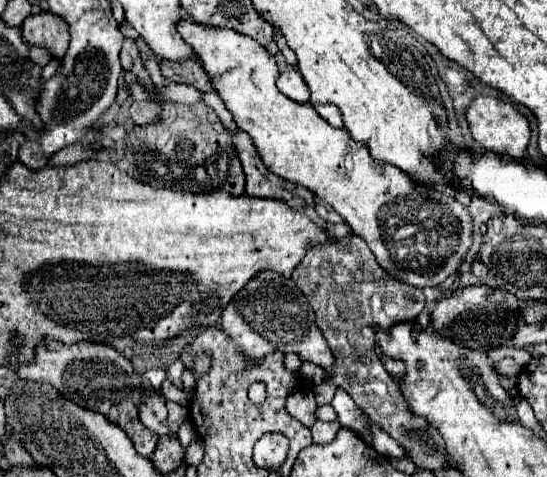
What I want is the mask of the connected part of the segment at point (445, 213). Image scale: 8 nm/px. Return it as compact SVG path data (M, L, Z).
M188 18L180 20L178 32L194 48L218 96L232 112L238 128L252 136L264 164L268 164L268 168L272 168L278 176L286 176L286 180L312 190L322 202L330 204L344 218L344 222L350 224L354 234L358 234L370 246L378 264L390 276L396 276L396 280L410 286L426 288L442 284L460 268L460 262L470 248L472 218L466 206L462 206L450 192L420 186L412 182L410 176L404 176L404 172L400 172L396 166L376 162L364 142L352 140L352 136L344 128L330 126L328 120L324 120L310 102L298 104L294 100L288 100L276 88L276 78L280 72L274 56L264 46L256 44L256 40L234 30L200 26Z

